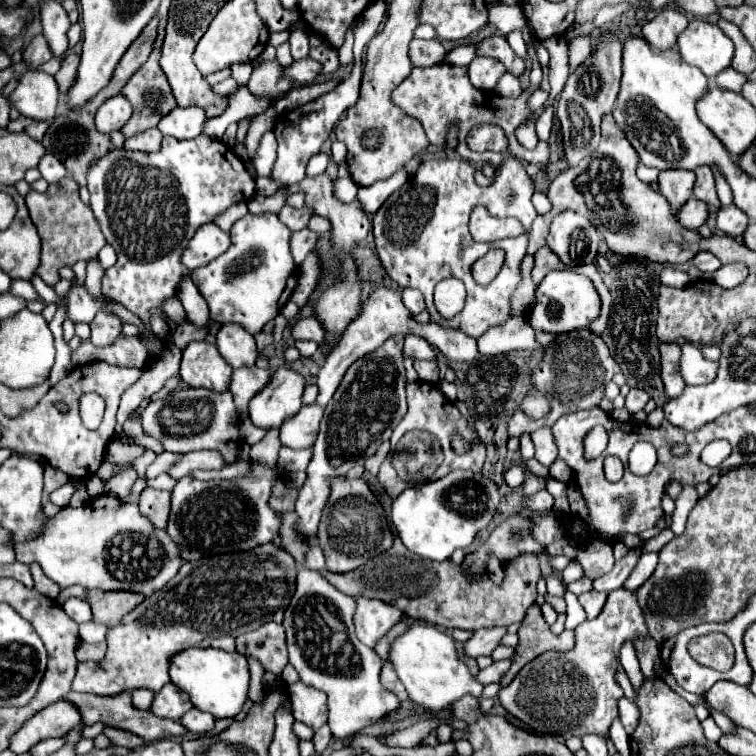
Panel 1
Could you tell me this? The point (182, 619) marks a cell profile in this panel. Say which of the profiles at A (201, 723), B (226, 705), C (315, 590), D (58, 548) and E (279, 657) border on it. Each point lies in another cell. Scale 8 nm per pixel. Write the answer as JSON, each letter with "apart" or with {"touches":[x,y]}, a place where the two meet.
{"A":"apart","B":{"touches":[175,654]},"C":{"touches":[292,595]},"D":{"touches":[167,581]},"E":{"touches":[259,627]}}

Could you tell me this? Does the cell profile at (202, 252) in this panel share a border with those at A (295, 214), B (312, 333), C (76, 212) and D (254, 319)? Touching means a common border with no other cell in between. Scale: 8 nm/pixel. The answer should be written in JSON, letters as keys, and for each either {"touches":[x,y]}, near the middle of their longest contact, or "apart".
{"A":"apart","B":"apart","C":"apart","D":{"touches":[215,257]}}

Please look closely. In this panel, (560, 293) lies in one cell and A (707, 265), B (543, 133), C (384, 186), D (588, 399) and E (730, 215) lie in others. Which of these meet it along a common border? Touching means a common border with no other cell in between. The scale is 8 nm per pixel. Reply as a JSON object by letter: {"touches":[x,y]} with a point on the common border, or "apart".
{"A":"apart","B":"apart","C":"apart","D":{"touches":[572,330]},"E":"apart"}

